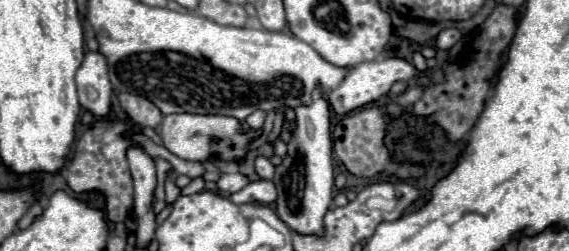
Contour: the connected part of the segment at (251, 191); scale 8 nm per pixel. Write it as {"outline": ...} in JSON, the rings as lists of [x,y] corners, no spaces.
{"outline":[[[261,178],[257,182],[249,182],[243,190],[231,194],[231,200],[235,200],[235,204],[245,204],[245,202],[273,204],[277,200],[277,190],[271,180]]]}

